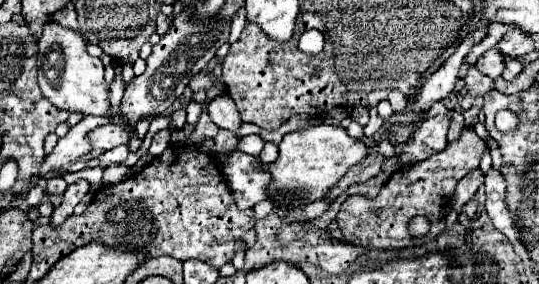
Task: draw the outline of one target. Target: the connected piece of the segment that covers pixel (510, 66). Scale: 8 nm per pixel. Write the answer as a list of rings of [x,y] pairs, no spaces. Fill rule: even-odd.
[[[505,57],[505,71],[503,71],[503,75],[501,75],[503,79],[509,81],[509,79],[517,77],[521,71],[523,71],[523,63],[521,63],[519,59],[507,59],[507,57]]]

